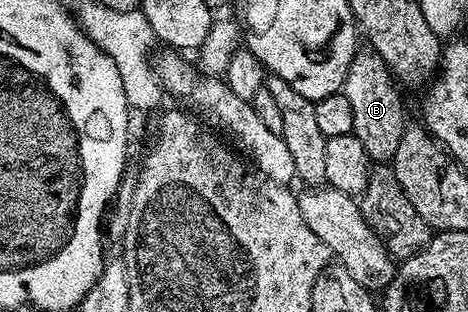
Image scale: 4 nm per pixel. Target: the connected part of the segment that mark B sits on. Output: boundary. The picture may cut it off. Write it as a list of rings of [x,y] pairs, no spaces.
[[[369,48],[359,49],[354,55],[346,78],[342,81],[340,92],[348,96],[348,104],[352,107],[353,133],[360,144],[364,144],[364,152],[378,164],[386,164],[393,159],[396,144],[408,125],[407,119],[402,119],[402,98],[397,89],[396,79],[384,60]]]

